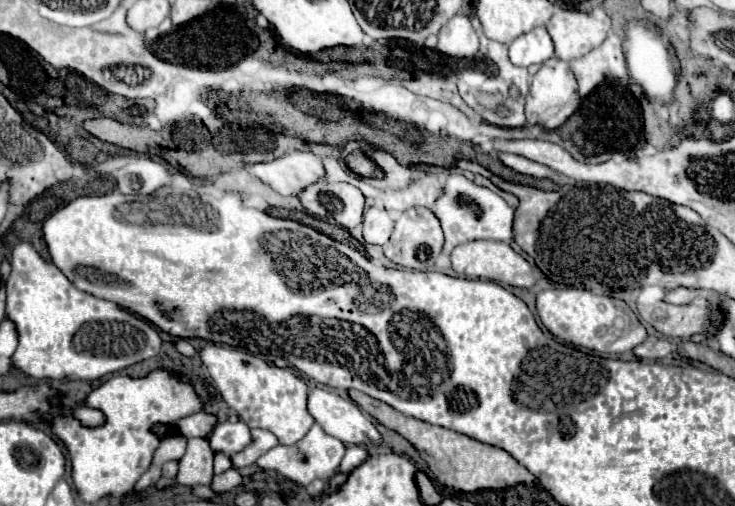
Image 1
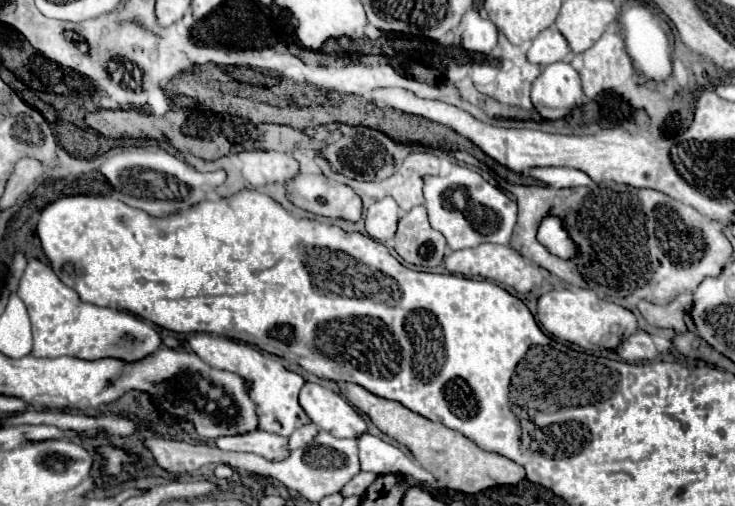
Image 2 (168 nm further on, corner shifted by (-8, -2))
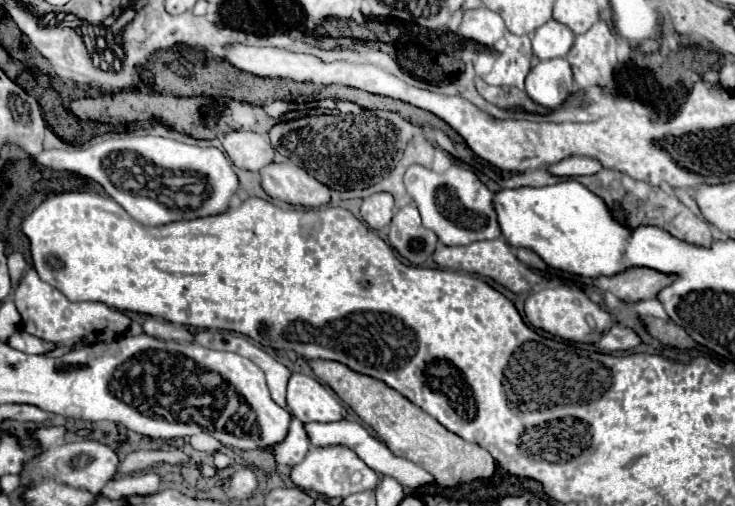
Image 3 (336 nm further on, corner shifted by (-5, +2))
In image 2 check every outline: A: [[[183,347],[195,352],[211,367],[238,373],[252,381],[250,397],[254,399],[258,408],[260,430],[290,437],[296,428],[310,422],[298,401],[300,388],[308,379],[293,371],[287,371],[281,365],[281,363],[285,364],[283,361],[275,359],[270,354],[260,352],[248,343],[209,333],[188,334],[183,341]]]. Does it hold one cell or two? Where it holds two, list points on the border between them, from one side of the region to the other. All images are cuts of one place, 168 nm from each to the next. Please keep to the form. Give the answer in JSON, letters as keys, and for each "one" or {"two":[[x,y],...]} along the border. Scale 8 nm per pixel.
{"A":"one"}

